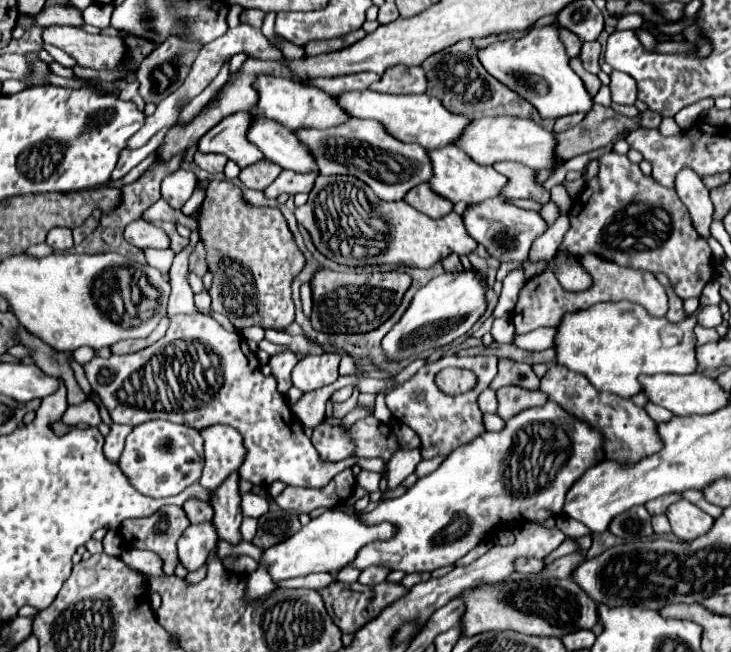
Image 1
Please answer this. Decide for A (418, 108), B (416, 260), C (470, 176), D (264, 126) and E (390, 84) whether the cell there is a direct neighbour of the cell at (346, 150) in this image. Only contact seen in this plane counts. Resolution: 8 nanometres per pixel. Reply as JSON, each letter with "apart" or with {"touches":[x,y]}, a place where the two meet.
{"A":{"touches":[392,134]},"B":{"touches":[376,194]},"C":{"touches":[432,166]},"D":{"touches":[308,151]},"E":"apart"}

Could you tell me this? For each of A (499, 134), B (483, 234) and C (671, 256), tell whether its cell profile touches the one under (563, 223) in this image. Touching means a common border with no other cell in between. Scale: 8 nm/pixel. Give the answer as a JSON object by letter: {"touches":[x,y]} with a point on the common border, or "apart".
{"A":"apart","B":{"touches":[533,241]},"C":{"touches":[566,232]}}

